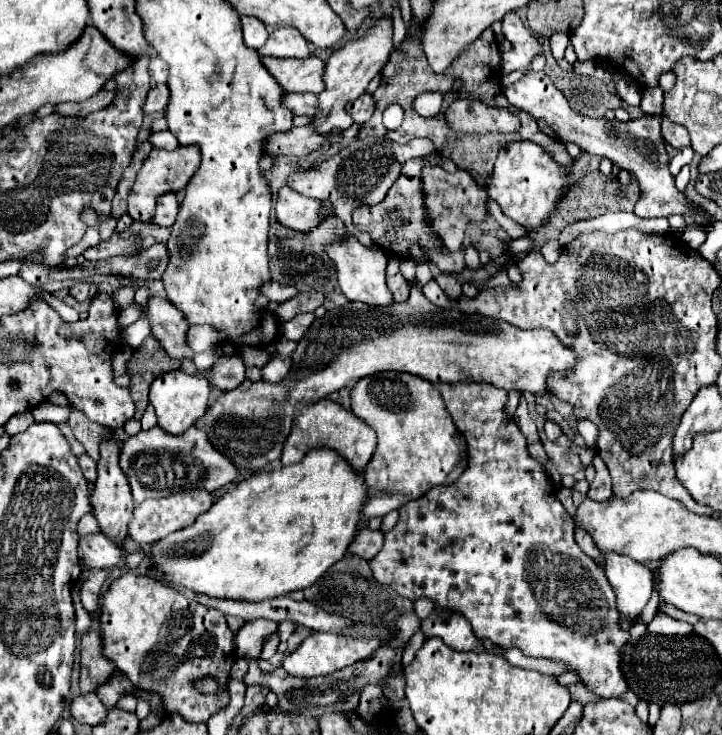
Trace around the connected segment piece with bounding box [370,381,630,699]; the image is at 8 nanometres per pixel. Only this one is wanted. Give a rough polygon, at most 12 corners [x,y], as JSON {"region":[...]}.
{"region":[[488,383],[374,579],[620,699],[616,597]]}

